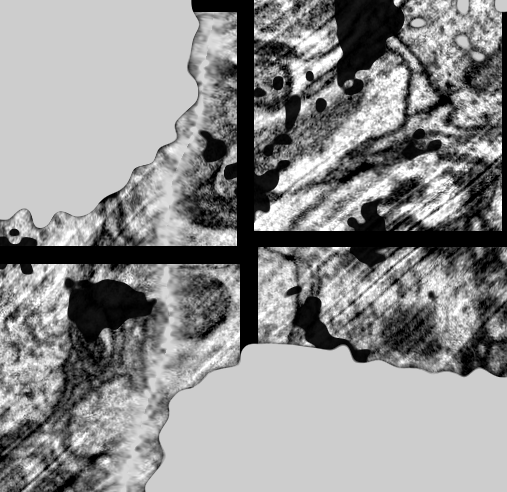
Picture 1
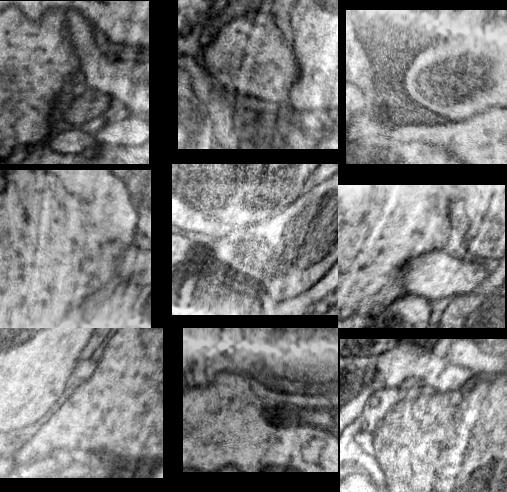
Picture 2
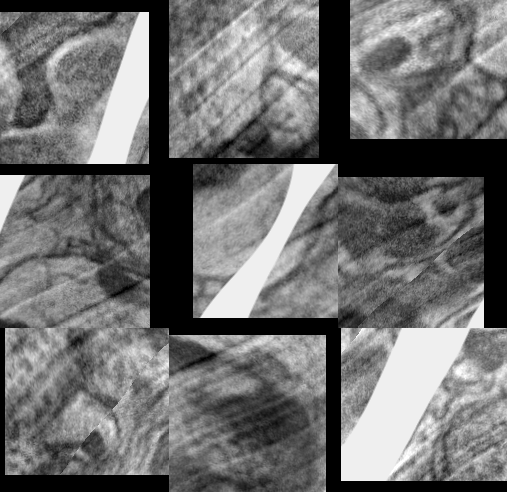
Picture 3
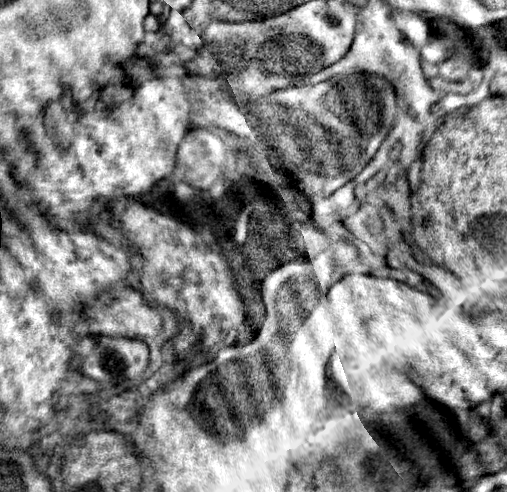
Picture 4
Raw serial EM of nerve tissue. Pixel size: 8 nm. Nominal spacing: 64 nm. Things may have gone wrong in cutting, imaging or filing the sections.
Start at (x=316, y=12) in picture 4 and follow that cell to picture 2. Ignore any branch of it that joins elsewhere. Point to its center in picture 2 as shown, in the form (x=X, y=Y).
(x=212, y=191)

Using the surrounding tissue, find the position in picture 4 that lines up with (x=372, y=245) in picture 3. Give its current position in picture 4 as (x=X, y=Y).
(x=247, y=68)

